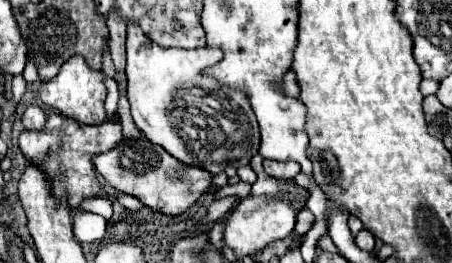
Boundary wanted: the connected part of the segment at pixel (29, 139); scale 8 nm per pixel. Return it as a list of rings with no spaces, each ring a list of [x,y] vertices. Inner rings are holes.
[[[50,108],[46,110],[46,114],[48,114],[46,128],[40,132],[24,130],[18,136],[18,146],[24,158],[44,172],[54,198],[56,200],[66,198],[70,212],[76,212],[76,210],[82,212],[84,200],[100,196],[100,182],[92,164],[92,158],[116,148],[116,144],[124,140],[122,126],[118,120],[106,120],[100,126],[84,126],[76,120],[70,120],[62,114],[52,112]]]

